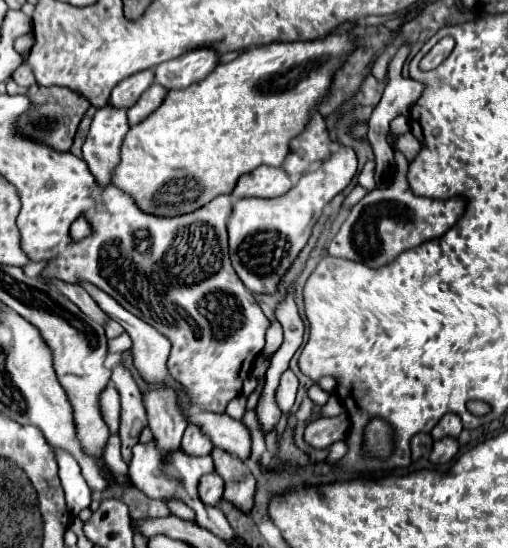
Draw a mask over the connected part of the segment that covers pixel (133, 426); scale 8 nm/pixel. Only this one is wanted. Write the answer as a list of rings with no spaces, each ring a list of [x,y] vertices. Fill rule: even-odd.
[[[118,363],[112,371],[112,381],[118,387],[122,399],[122,423],[120,423],[120,439],[122,439],[122,459],[130,463],[132,447],[138,443],[138,437],[144,427],[148,427],[146,409],[142,405],[142,393],[134,383],[128,369]]]

